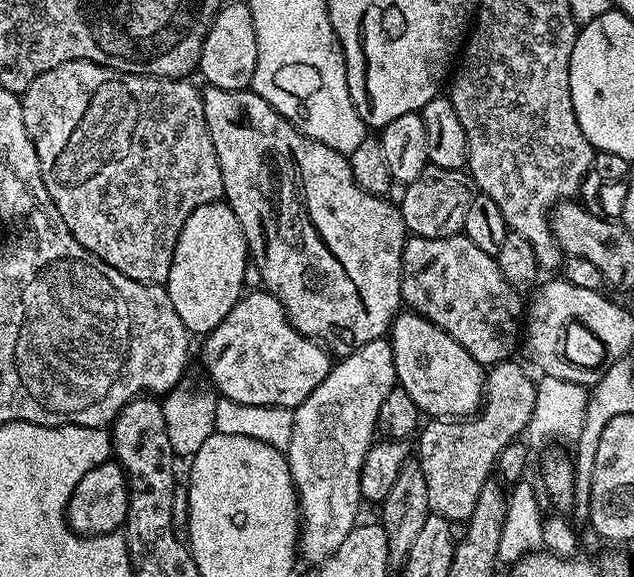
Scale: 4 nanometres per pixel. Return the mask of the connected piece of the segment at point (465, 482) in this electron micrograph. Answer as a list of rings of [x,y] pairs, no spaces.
[[[514,360],[500,362],[491,367],[484,380],[489,394],[475,416],[465,419],[429,419],[421,427],[418,437],[417,461],[424,472],[424,478],[428,483],[428,490],[435,494],[437,513],[451,519],[453,523],[465,523],[474,512],[480,490],[491,479],[499,454],[506,445],[515,441],[520,435],[527,431],[535,406],[537,383],[526,374],[525,370]]]

